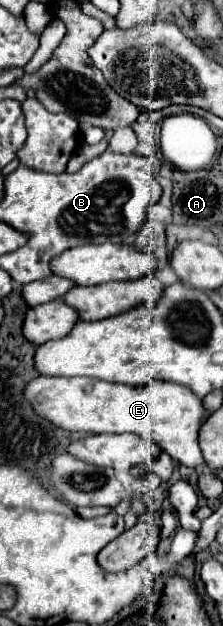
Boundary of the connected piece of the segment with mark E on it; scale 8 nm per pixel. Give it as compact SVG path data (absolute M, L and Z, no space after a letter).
M39 376L29 382L25 398L33 404L37 414L63 430L73 432L135 432L151 438L161 450L183 466L201 466L203 456L197 442L199 428L207 416L203 400L193 396L183 384L155 380L147 386L113 384L93 378L59 378Z

